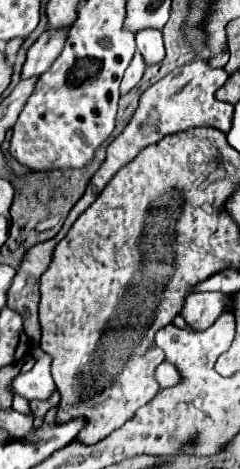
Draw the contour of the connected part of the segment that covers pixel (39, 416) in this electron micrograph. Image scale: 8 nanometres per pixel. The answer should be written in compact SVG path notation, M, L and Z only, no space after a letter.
M56 390L48 400L32 400L29 402L31 411L34 415L33 429L42 426L46 412L52 407L57 406L60 398L60 394Z

